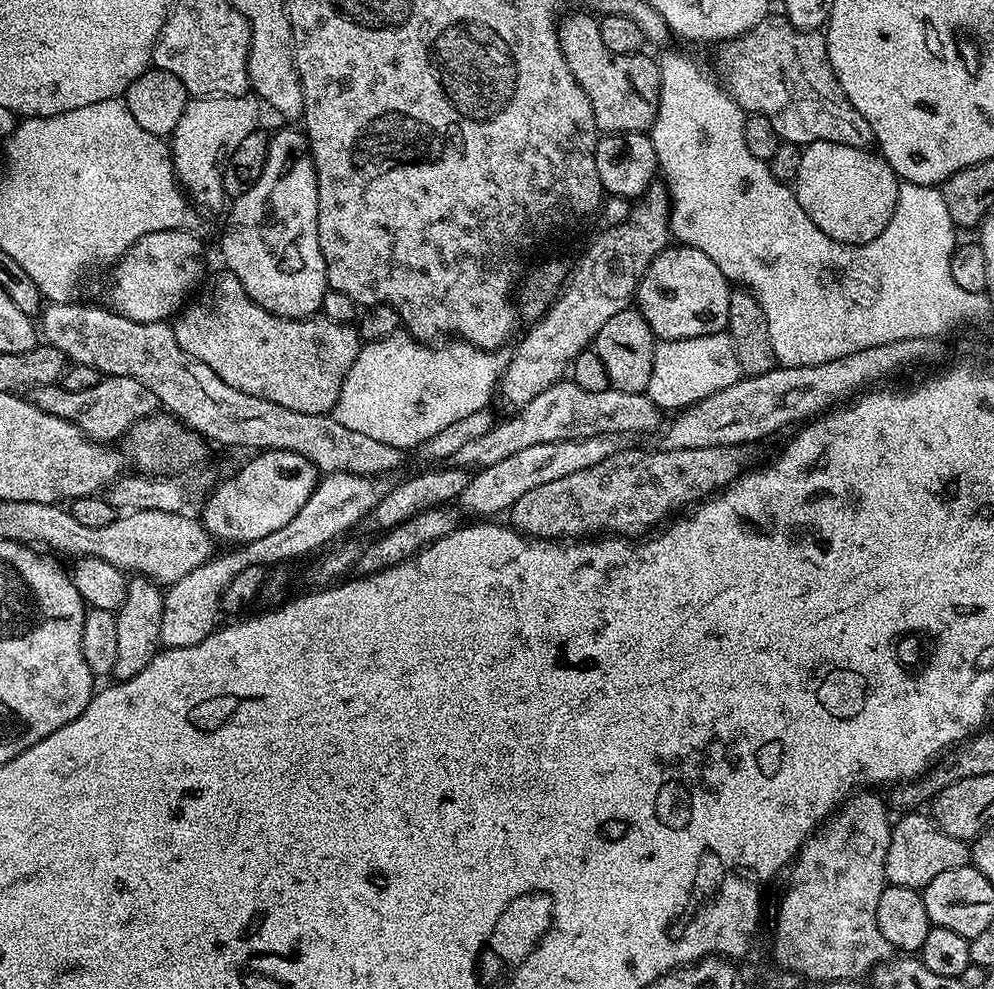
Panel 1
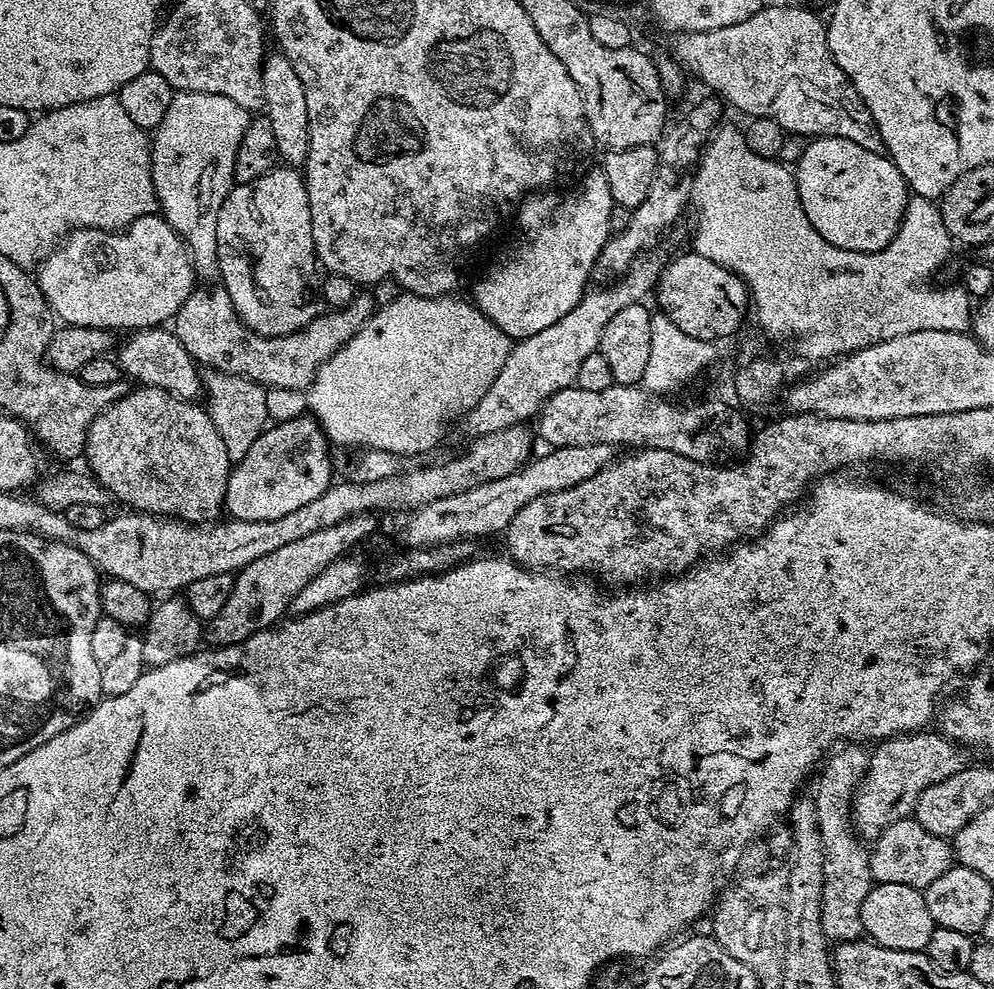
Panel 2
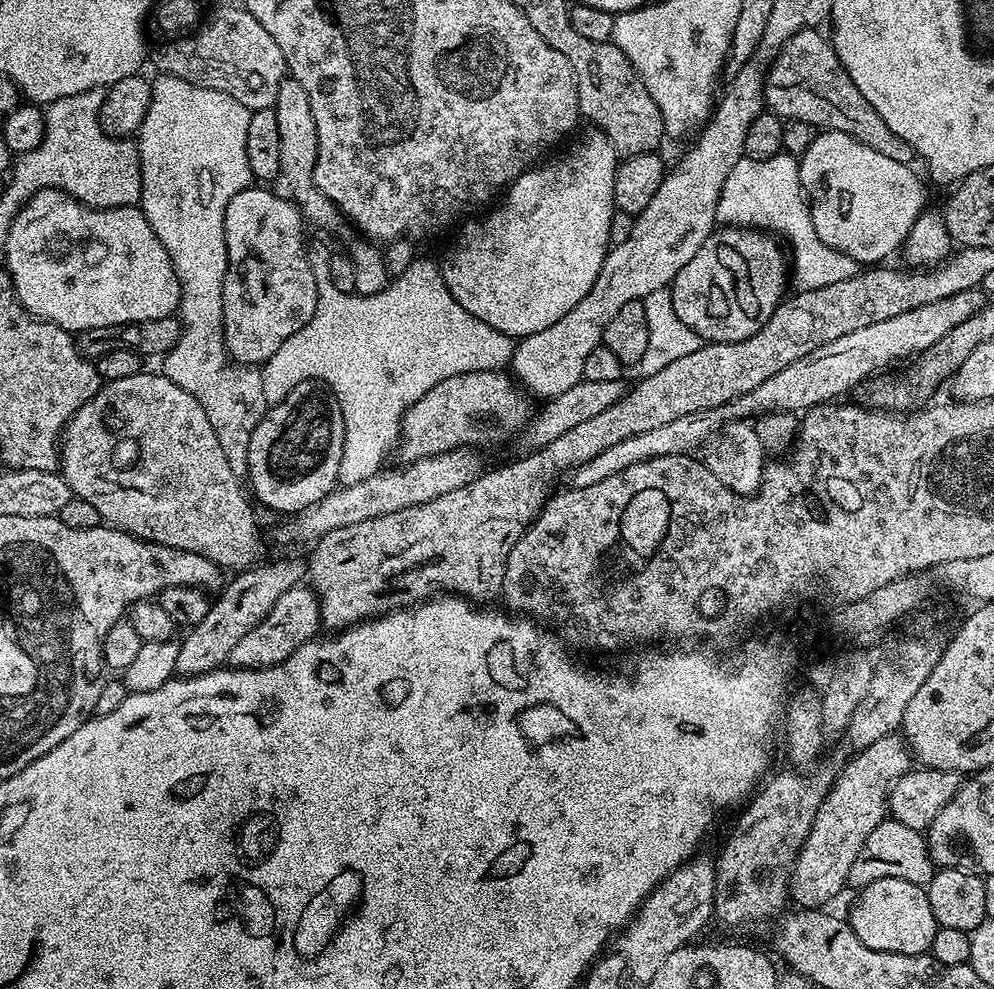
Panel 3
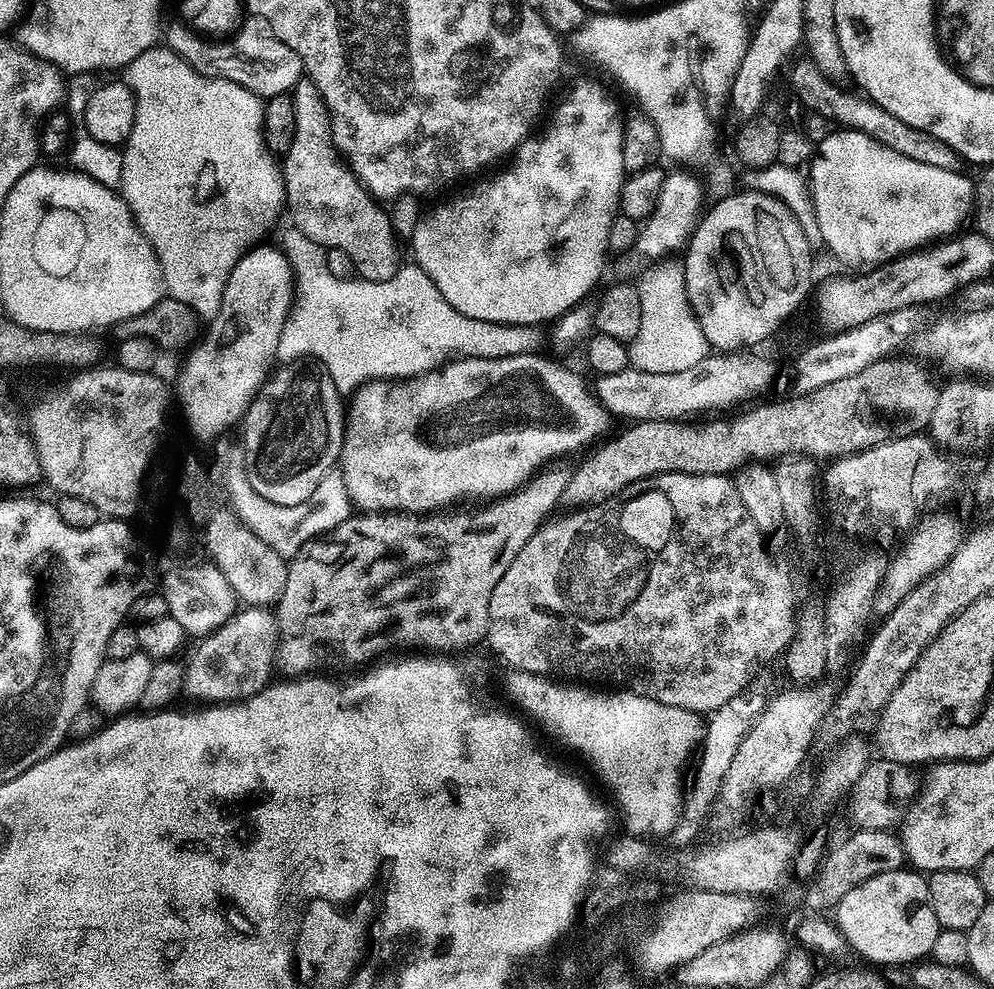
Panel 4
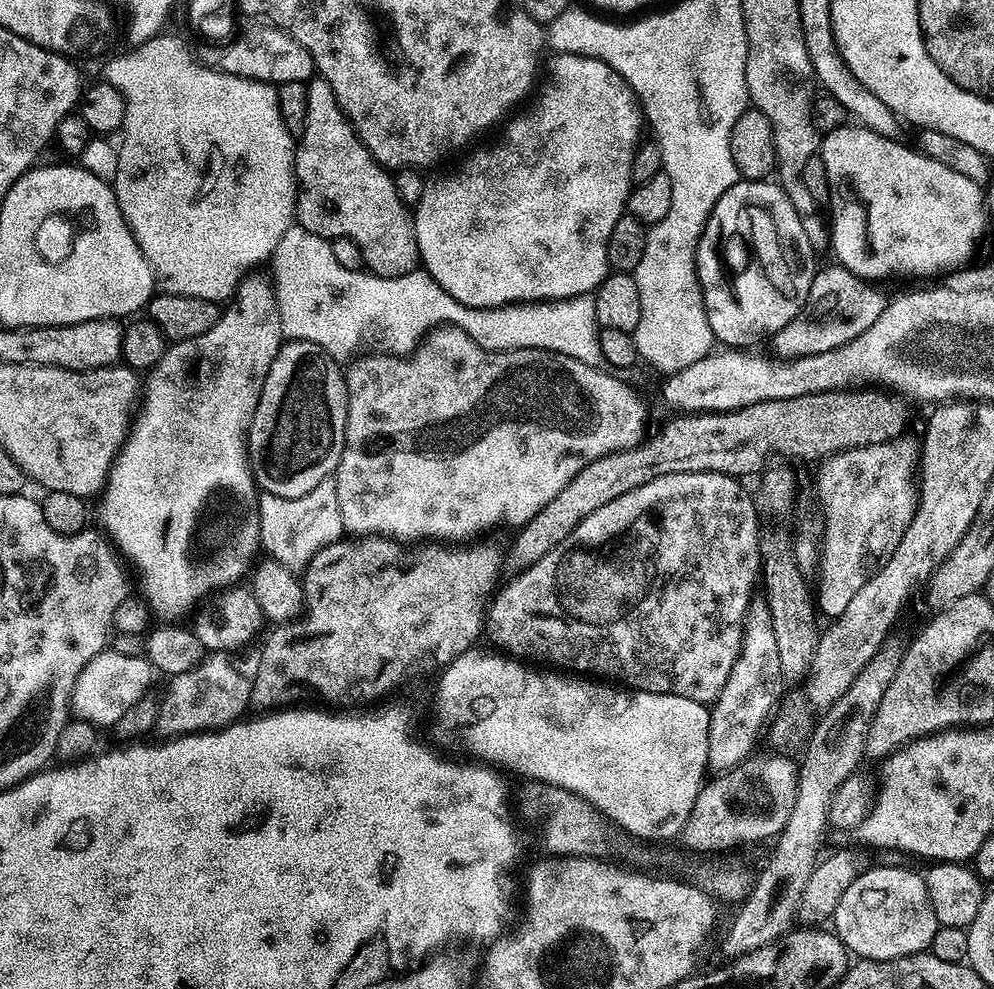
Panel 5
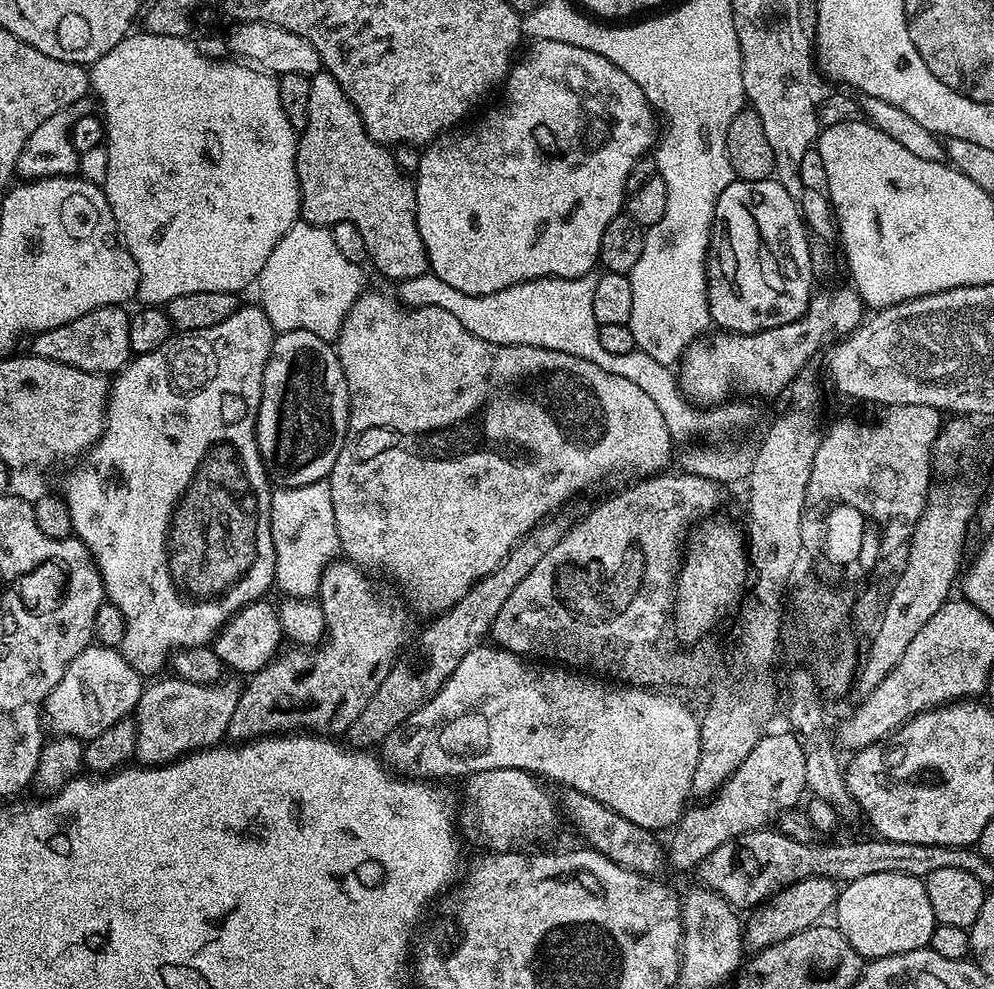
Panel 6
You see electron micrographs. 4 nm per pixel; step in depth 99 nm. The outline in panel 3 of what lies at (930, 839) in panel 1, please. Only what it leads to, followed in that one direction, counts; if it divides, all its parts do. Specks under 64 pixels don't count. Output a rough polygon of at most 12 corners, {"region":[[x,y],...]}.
{"region":[[885,818],[850,866],[847,887],[878,878],[928,885],[924,832]]}

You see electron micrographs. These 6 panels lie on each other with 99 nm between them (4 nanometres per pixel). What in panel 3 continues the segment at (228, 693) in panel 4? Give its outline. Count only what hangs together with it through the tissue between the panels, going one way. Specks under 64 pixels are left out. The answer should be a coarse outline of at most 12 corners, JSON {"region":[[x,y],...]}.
{"region":[[291,588],[228,664],[273,668],[321,628],[320,600]]}

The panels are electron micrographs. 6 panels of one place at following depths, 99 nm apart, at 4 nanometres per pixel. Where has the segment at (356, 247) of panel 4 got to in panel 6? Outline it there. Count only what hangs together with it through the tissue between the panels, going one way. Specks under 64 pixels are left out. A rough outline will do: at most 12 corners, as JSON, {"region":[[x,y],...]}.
{"region":[[323,70],[298,136],[300,214],[350,222],[395,282],[429,271],[415,183]]}

